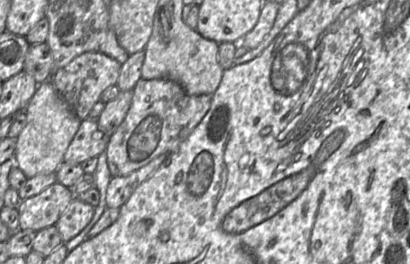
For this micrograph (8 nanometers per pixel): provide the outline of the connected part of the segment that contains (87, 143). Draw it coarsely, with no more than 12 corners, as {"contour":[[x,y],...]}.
{"contour":[[84,119],[68,146],[63,162],[98,157],[109,137],[97,120]]}

